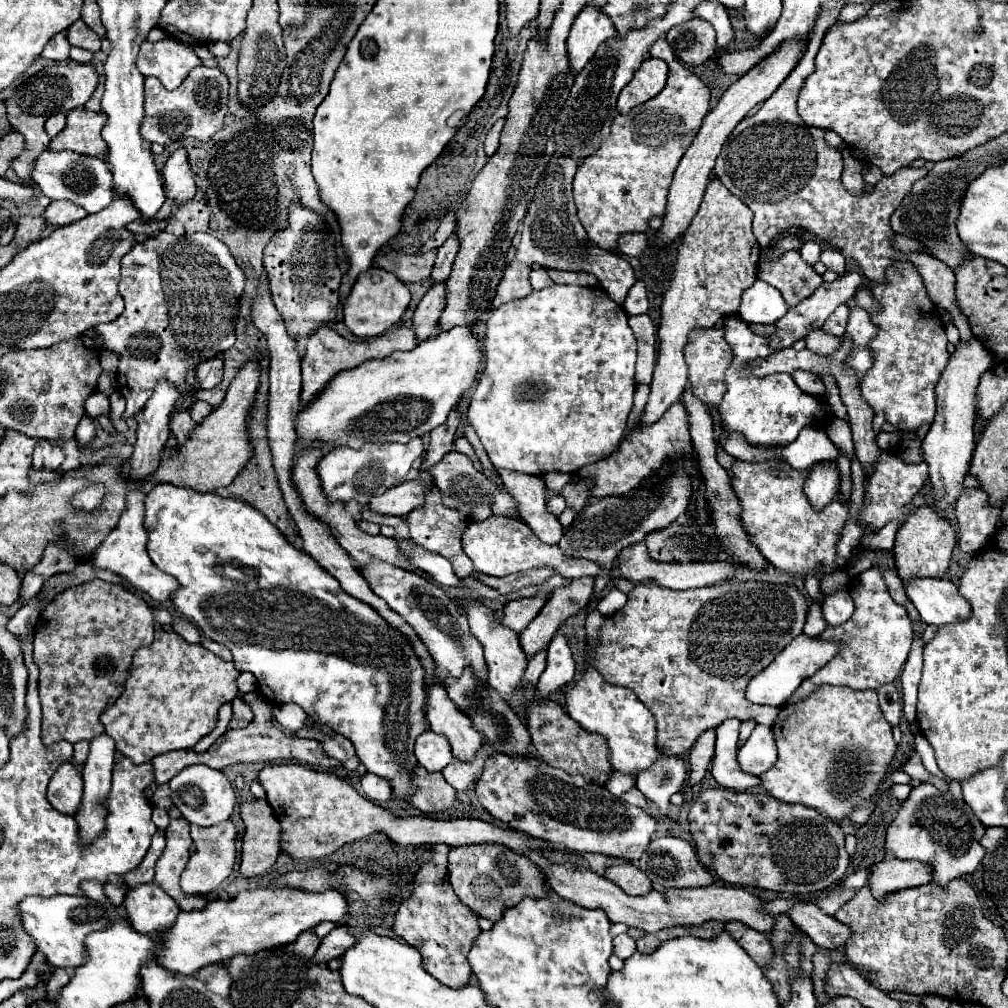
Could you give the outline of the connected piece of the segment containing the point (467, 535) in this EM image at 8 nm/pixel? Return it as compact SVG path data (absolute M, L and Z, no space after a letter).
M488 517L484 521L474 521L468 525L468 529L462 535L462 547L464 547L464 553L472 559L474 571L494 575L494 577L504 577L510 573L540 569L540 567L552 567L558 575L568 577L568 579L600 575L598 563L592 563L588 559L572 559L560 553L558 545L540 543L540 539L536 539L532 529L524 521L500 519L500 517Z

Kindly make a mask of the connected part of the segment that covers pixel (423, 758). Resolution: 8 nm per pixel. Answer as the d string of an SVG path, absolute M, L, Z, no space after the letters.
M424 731L416 739L416 759L426 771L442 771L448 763L452 763L454 755L450 751L450 743L444 735L434 731Z

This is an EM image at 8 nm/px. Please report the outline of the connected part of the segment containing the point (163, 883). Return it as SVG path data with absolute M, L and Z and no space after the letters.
M172 819L166 827L166 849L156 863L154 881L178 903L182 911L196 911L206 905L206 899L192 899L180 891L180 875L190 857L190 823L186 819Z

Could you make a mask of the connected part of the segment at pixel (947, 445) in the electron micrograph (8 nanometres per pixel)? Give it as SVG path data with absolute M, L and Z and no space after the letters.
M972 337L968 343L960 339L954 353L948 359L944 373L940 375L940 381L936 383L936 417L920 447L924 461L930 465L930 483L932 483L932 499L934 499L932 507L936 515L948 517L958 497L964 493L964 477L968 475L976 447L974 395L980 375L988 367L992 367L992 361L994 361L992 353L976 337Z

